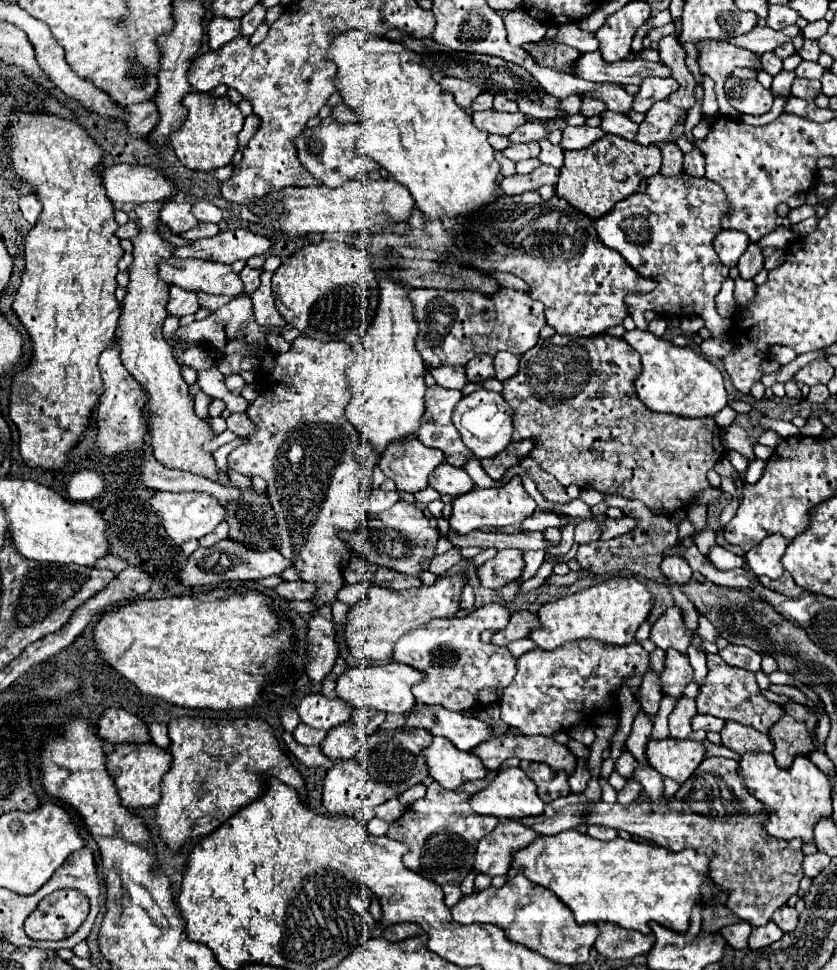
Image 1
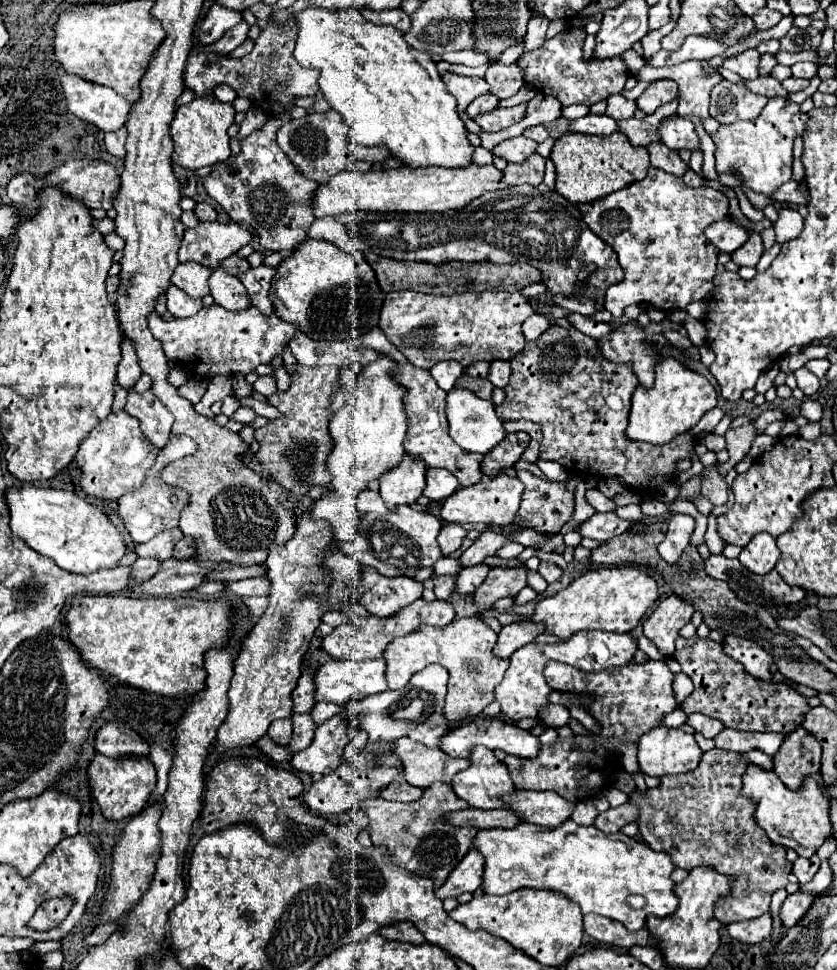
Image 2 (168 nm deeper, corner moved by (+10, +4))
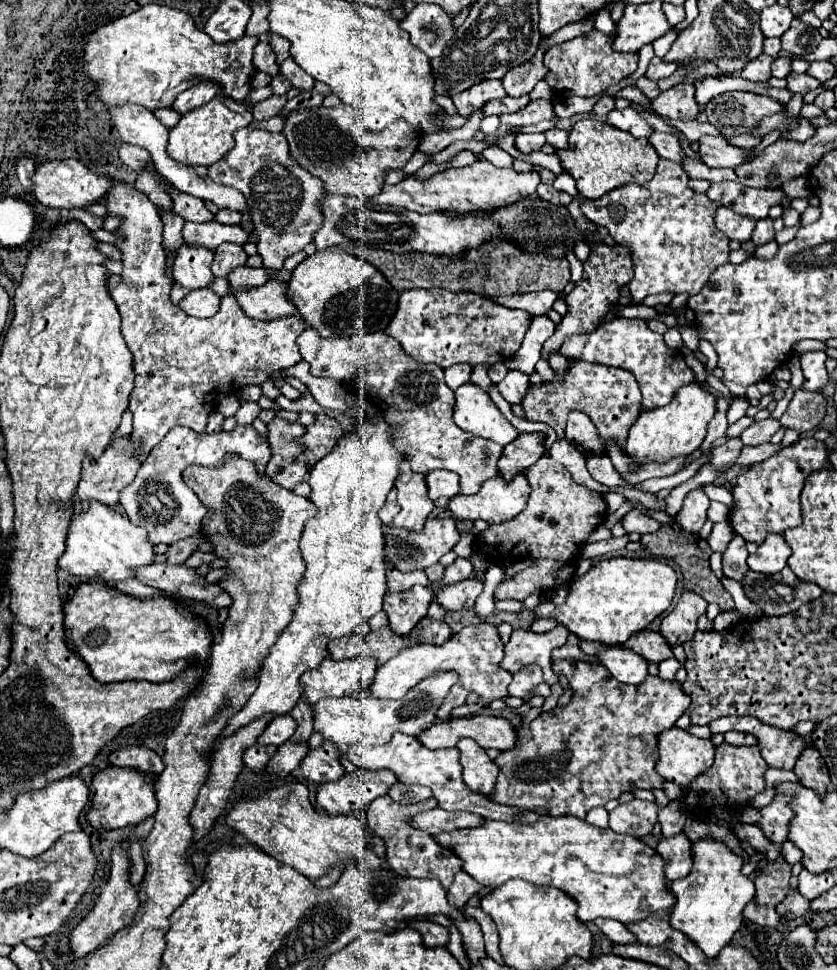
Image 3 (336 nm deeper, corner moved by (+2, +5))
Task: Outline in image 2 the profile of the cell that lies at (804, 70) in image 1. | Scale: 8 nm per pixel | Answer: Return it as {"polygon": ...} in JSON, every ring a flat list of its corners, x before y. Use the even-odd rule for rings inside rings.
{"polygon":[[796,62,792,66,792,76,794,78,812,78,816,74,816,66,812,62]]}

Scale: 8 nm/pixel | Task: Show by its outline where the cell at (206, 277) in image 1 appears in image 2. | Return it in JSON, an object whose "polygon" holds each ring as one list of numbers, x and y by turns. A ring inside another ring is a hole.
{"polygon":[[220,266,212,268,210,290,212,290,212,298,228,310,244,310,250,306,242,282,236,276,224,272]]}

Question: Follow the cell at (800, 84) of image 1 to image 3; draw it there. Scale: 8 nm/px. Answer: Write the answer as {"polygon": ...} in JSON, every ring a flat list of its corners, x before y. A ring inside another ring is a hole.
{"polygon":[[806,73,804,75,788,75,786,81,788,81,788,89,792,93,802,93,802,95,820,87,820,81,810,77,810,75,806,75]]}

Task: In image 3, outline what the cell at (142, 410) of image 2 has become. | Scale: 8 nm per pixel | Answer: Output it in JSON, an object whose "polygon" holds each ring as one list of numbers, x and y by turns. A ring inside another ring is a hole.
{"polygon":[[118,179,112,181,104,205,106,215,122,219,114,231,122,237,116,243,122,253,122,281,110,291,110,297,122,315,122,337,132,351,136,373,136,389,128,407,134,417,130,439,140,443,138,459,146,461,152,447,172,427,184,425,198,433,204,431,208,415,214,411,214,399,220,393,238,393,246,385,262,385,272,373,302,361,296,337,304,331,304,321,298,315,274,319,272,323,250,319,234,293,222,299,218,315,210,319,186,315,170,301,172,279,166,275,162,219,156,205,134,185]]}

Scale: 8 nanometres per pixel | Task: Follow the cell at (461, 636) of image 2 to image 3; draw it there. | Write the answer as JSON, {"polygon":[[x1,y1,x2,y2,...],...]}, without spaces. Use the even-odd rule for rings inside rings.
{"polygon":[[478,623,468,625,452,639,448,639,442,647,432,647,420,643,418,647,406,647,406,651,400,651,394,659,386,661,376,669,376,675,368,687,360,687,356,697,376,697,376,699,402,699,410,689,414,689,422,679,442,673,442,671,456,671,458,681,446,695,444,703,438,707,438,719,446,721,450,711,458,705,466,705,466,697,470,693,480,695,480,705,486,705,494,699,508,697,508,685,512,681,512,675,508,671,500,669,500,661,504,657,504,645,498,637,498,629,490,623]]}

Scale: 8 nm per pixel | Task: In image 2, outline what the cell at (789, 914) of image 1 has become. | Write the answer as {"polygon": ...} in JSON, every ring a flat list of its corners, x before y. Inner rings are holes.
{"polygon":[[794,892,790,894,782,908,780,908,780,920,782,920,782,928,790,928,794,926,804,914,806,908,810,908,810,900,814,900,812,894,804,894,804,892]]}

